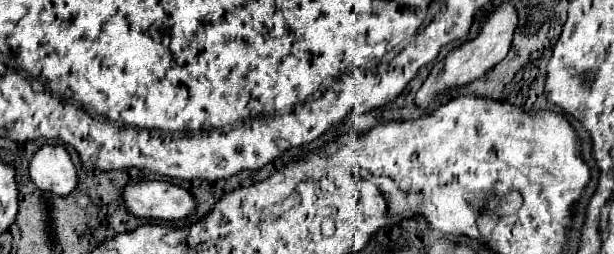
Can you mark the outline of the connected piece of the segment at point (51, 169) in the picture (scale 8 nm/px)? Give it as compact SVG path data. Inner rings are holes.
M44 145L30 161L30 179L40 191L68 197L78 185L78 173L68 151L60 145Z

